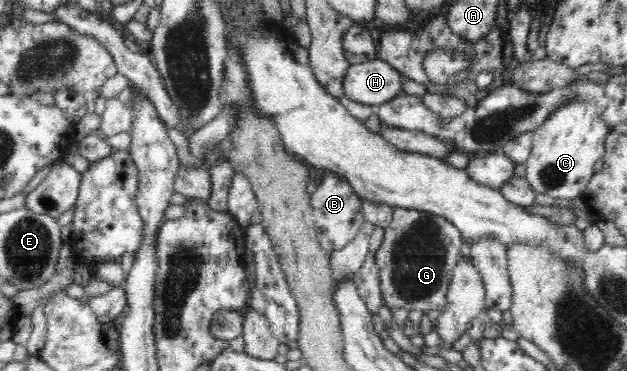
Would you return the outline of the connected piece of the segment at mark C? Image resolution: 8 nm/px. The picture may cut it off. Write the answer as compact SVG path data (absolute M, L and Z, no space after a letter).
M570 101L532 131L533 146L525 161L525 179L536 194L567 200L583 196L594 175L596 161L604 155L606 135L611 132L601 113L594 101Z

